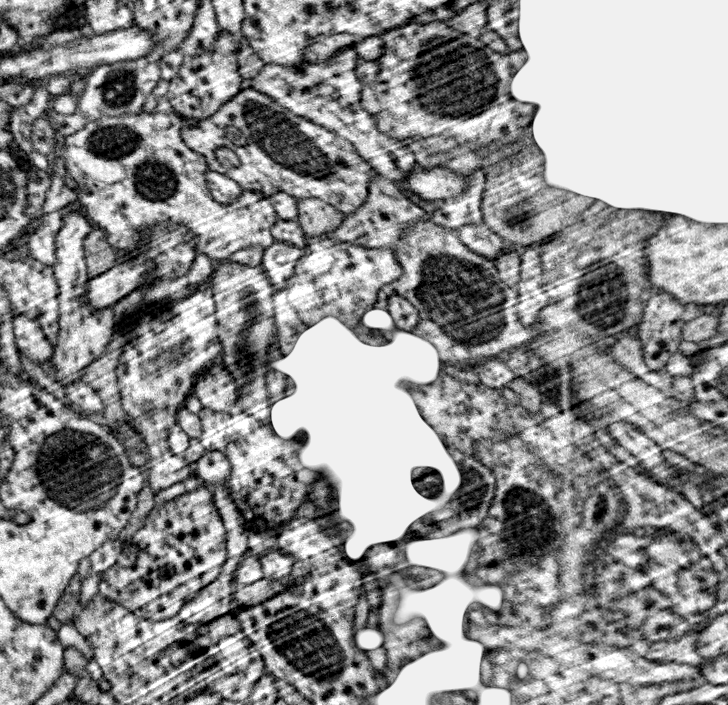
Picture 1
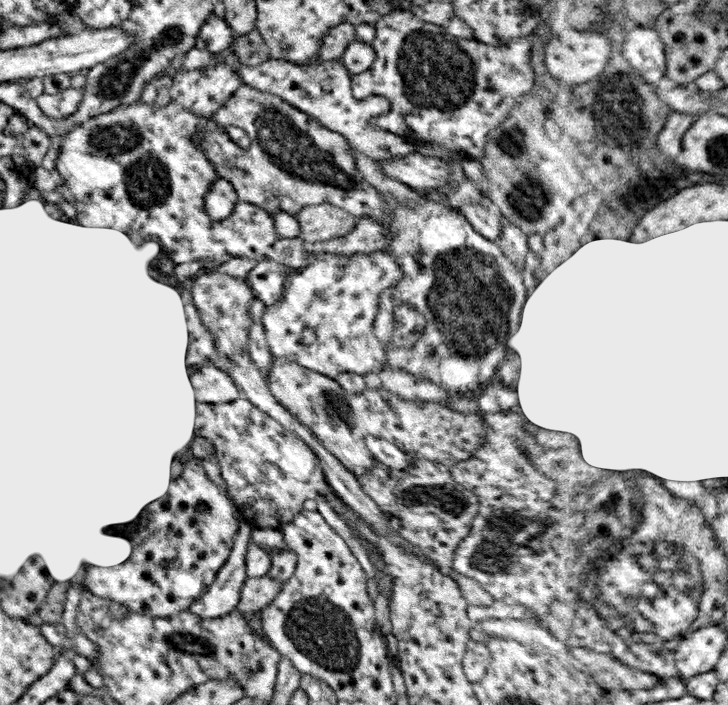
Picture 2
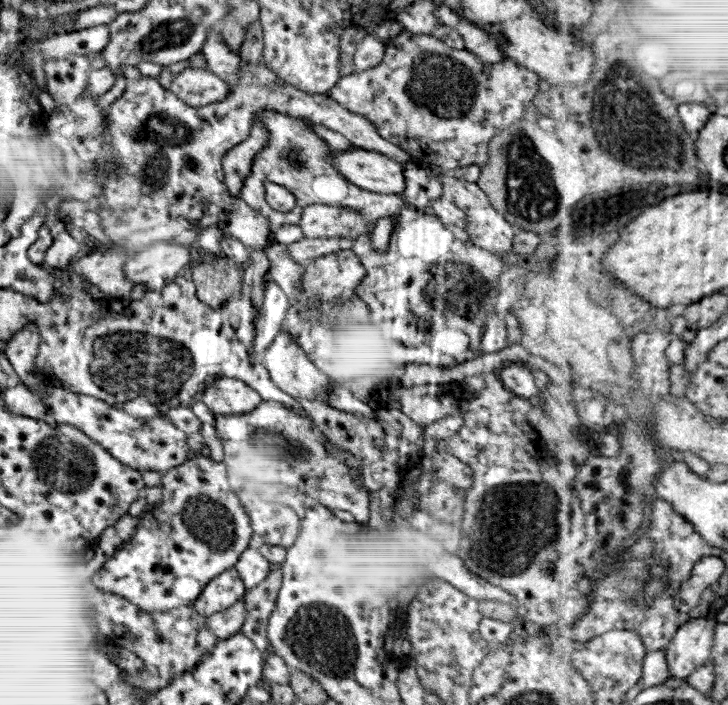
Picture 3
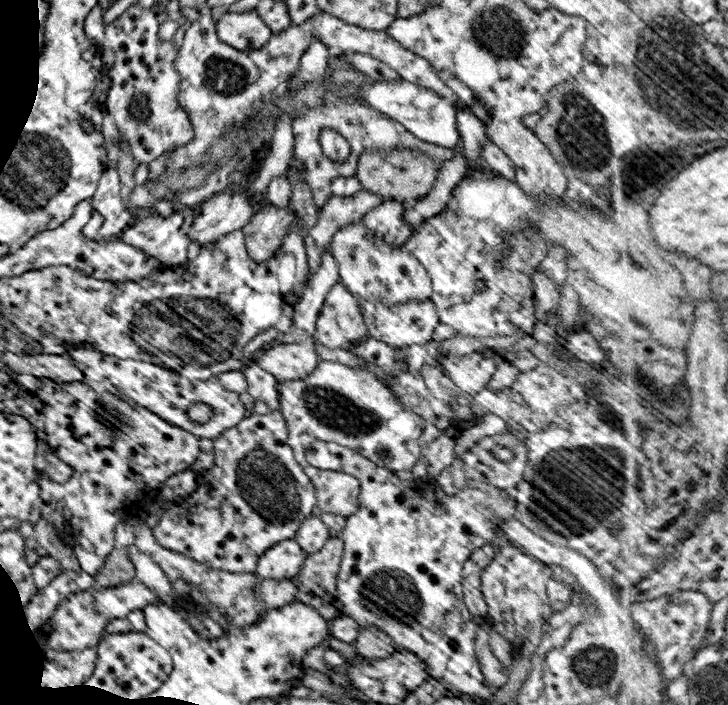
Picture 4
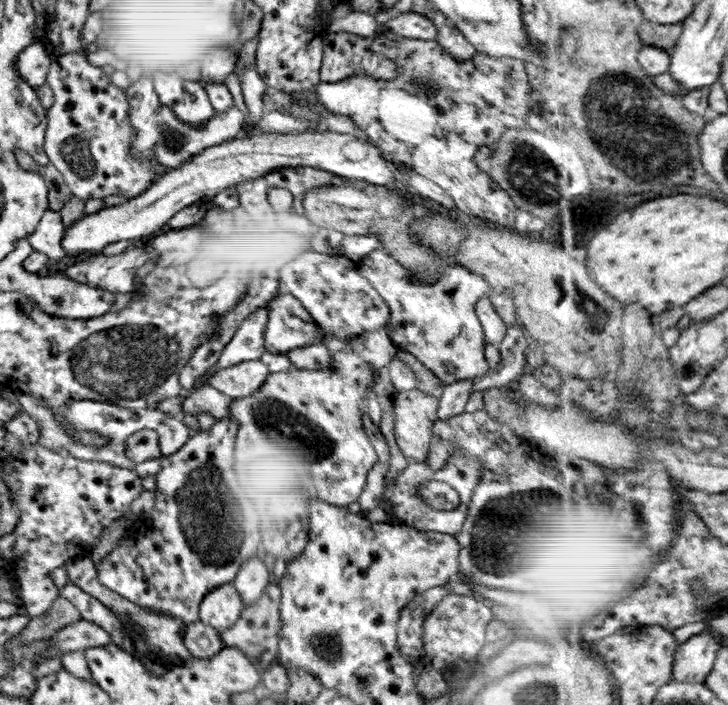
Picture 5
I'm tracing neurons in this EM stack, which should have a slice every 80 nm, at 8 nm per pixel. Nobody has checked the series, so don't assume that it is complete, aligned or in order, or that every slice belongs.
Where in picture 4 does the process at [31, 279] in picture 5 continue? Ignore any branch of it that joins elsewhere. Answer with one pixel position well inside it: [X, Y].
[62, 246]

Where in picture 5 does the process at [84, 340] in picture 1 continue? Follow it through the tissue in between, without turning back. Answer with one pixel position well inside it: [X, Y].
[46, 239]

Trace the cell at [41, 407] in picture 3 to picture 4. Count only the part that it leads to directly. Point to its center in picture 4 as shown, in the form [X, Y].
[58, 367]

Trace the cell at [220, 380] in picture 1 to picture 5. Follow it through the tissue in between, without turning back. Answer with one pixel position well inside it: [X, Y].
[236, 381]

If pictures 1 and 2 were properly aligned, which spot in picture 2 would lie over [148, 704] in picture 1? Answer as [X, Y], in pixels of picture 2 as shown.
[149, 703]

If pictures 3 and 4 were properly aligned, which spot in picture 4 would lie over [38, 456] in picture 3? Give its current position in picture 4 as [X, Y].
[89, 413]

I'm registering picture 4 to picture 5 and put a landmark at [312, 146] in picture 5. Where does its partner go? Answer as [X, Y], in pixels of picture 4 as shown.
[377, 89]

